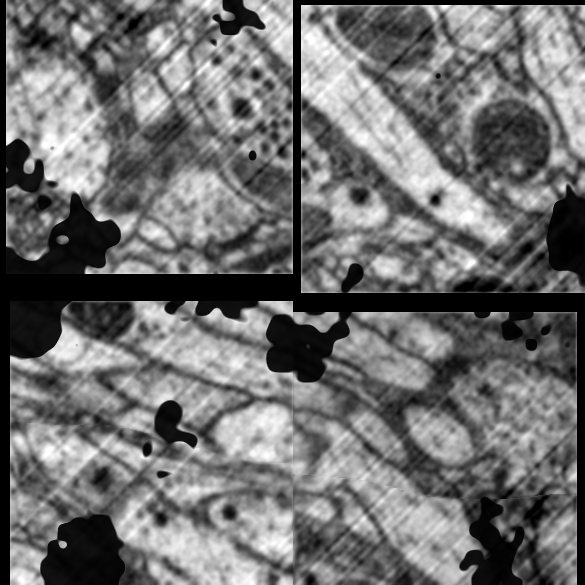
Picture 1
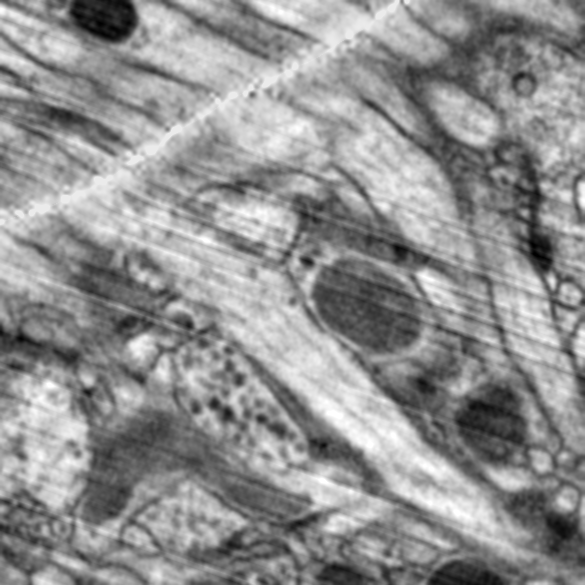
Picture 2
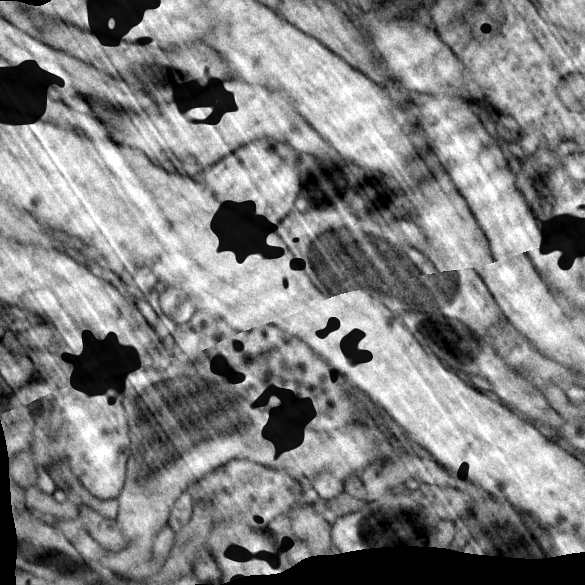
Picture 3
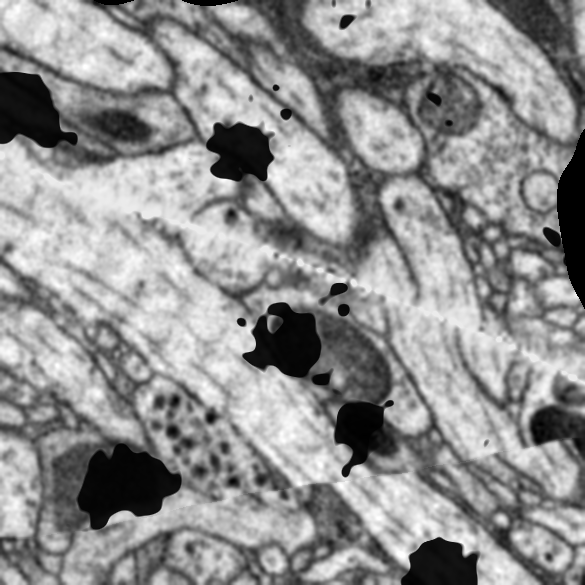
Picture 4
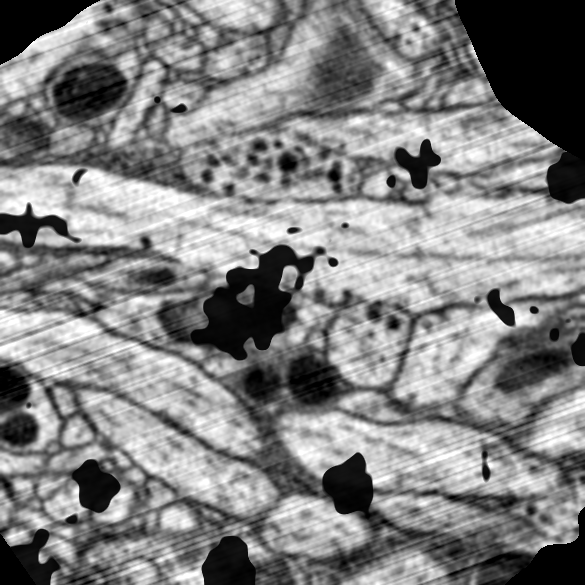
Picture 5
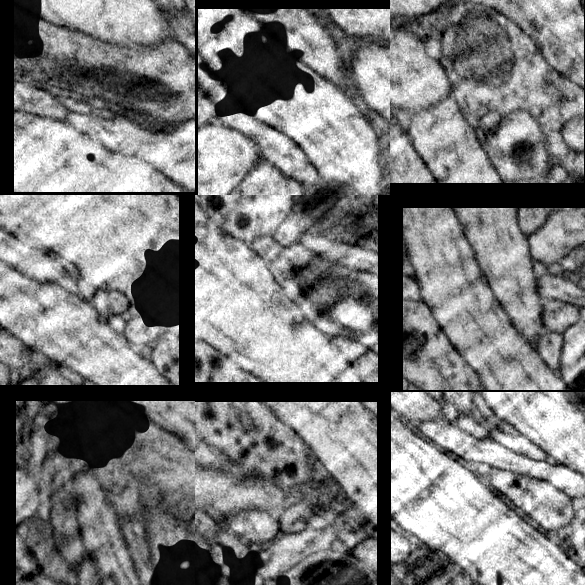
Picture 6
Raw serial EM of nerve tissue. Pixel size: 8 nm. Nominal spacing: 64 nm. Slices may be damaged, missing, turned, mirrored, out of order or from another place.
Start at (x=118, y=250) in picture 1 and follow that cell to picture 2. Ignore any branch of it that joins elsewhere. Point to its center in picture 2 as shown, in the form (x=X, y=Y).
(x=168, y=576)

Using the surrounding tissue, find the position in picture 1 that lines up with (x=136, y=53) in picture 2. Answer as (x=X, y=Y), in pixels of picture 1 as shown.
(x=134, y=348)

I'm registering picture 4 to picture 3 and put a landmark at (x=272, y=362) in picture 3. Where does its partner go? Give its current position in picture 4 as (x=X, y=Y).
(x=195, y=439)

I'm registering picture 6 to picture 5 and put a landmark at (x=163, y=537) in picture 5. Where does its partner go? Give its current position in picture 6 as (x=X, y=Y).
(x=537, y=153)

